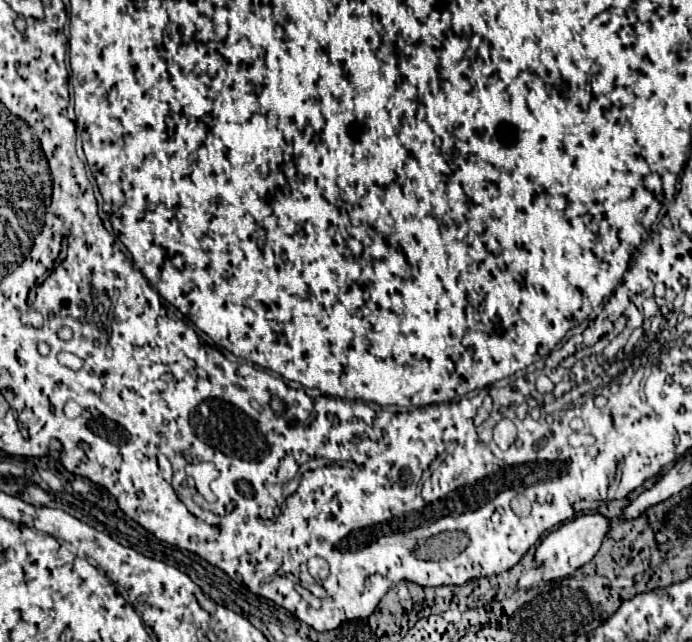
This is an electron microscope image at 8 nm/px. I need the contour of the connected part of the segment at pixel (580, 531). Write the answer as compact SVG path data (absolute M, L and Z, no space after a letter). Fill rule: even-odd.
M590 514L590 516L580 516L572 522L562 524L558 530L550 532L542 544L536 550L536 564L542 568L544 572L544 580L558 580L558 578L566 578L570 576L574 570L578 570L580 566L584 566L586 562L590 562L594 558L594 554L598 552L602 538L608 532L608 520L600 514Z

